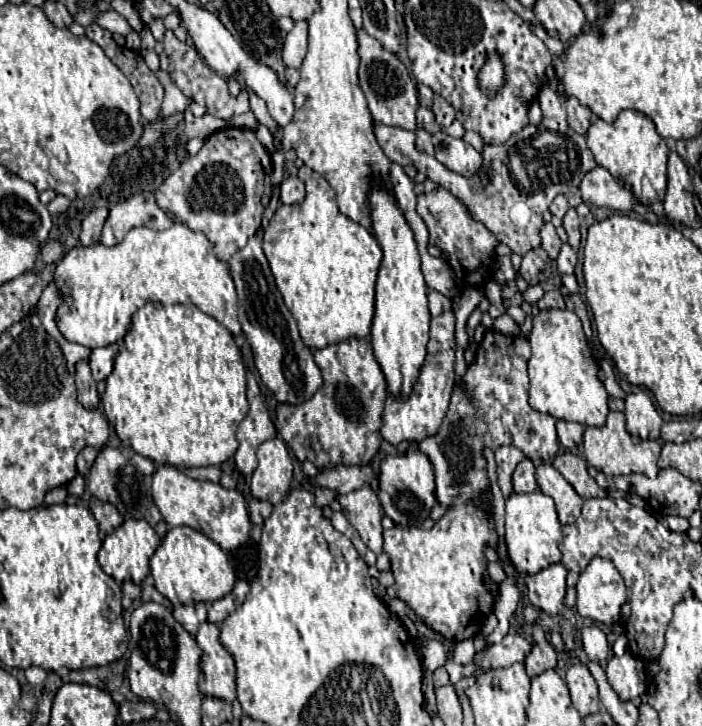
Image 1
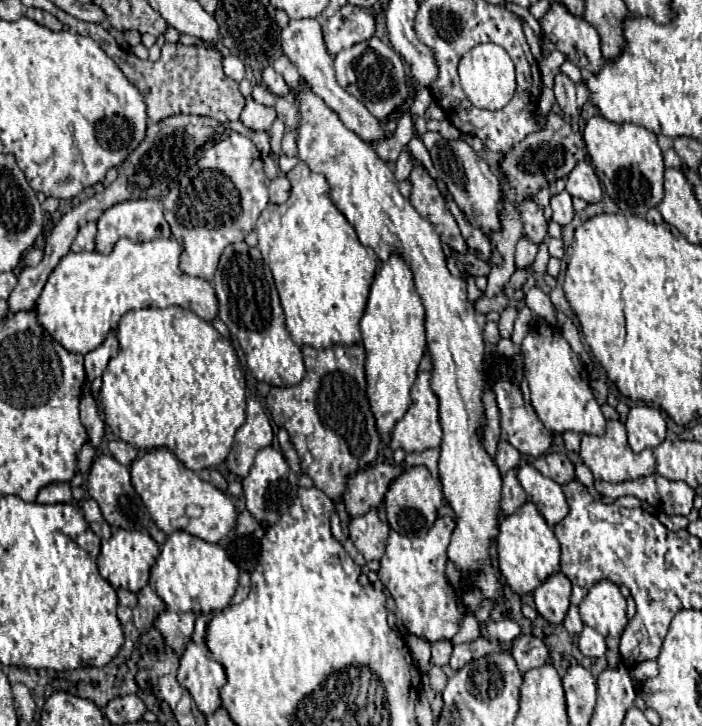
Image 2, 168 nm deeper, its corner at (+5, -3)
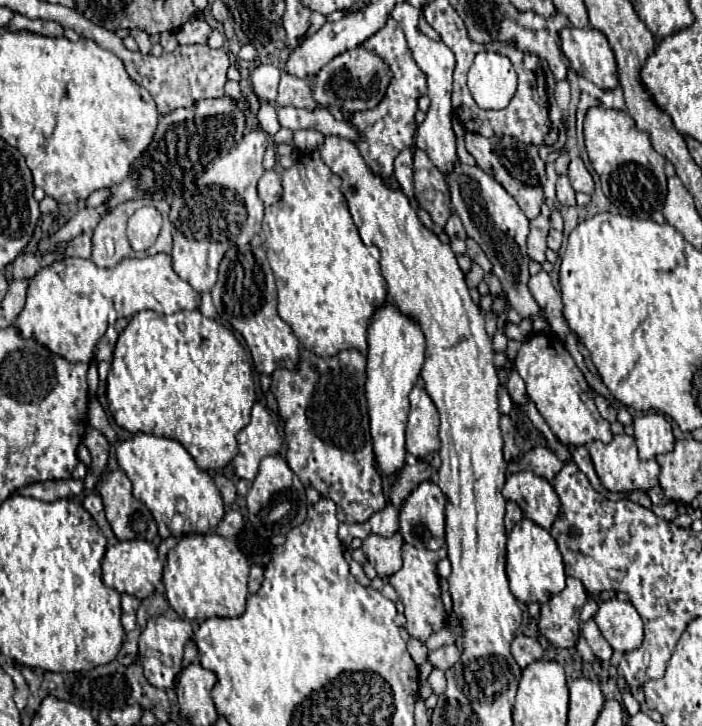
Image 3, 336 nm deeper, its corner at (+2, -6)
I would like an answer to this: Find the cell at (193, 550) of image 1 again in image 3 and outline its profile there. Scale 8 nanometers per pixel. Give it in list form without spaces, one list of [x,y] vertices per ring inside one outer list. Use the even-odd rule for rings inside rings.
[[[185,535],[175,549],[167,555],[167,567],[163,571],[165,595],[169,605],[183,619],[209,619],[209,617],[237,617],[245,611],[247,599],[249,561],[229,539],[209,535]]]

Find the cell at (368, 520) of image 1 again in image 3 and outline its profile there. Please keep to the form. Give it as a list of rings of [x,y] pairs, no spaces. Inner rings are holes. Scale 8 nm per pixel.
[[[395,533],[393,537],[381,537],[381,535],[367,535],[363,539],[363,553],[367,561],[377,569],[379,577],[389,577],[401,567],[401,545],[403,537]]]

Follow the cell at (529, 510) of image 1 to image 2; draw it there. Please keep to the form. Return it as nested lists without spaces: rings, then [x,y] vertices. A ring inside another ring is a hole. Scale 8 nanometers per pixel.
[[[526,502],[512,516],[506,516],[500,522],[498,566],[506,584],[516,594],[534,592],[548,576],[560,570],[560,544],[554,536],[554,530],[546,524],[546,520],[540,516],[538,508],[532,502]]]

